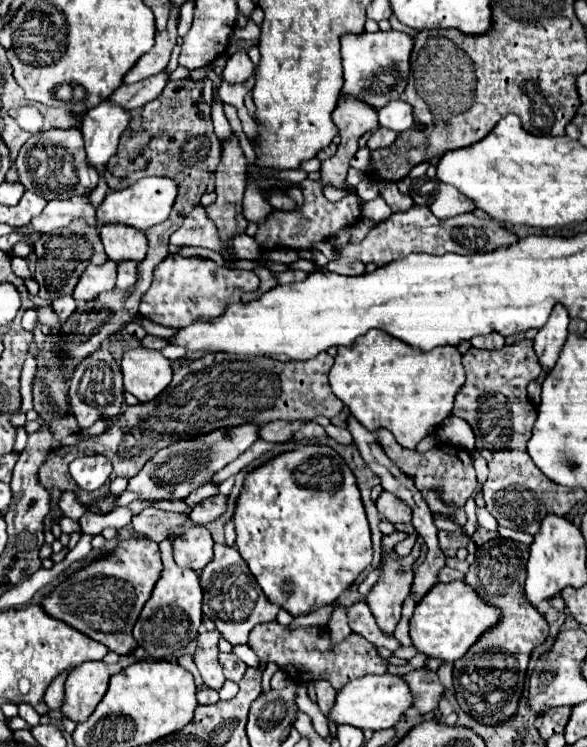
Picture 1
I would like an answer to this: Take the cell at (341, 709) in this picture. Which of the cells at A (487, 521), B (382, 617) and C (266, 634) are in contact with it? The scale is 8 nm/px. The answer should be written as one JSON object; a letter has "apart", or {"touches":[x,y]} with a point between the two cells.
{"A":"apart","B":"apart","C":{"touches":[360,677]}}

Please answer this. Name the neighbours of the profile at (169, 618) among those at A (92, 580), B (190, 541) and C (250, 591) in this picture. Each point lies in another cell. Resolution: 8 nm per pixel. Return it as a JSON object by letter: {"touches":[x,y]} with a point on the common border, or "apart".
{"A":{"touches":[149,596]},"B":{"touches":[178,563]},"C":{"touches":[202,595]}}

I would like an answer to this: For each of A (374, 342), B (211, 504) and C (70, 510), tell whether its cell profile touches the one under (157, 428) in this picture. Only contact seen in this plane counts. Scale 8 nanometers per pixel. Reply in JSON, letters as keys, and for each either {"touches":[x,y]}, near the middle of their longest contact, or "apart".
{"A":{"touches":[330,387]},"B":"apart","C":{"touches":[75,494]}}

